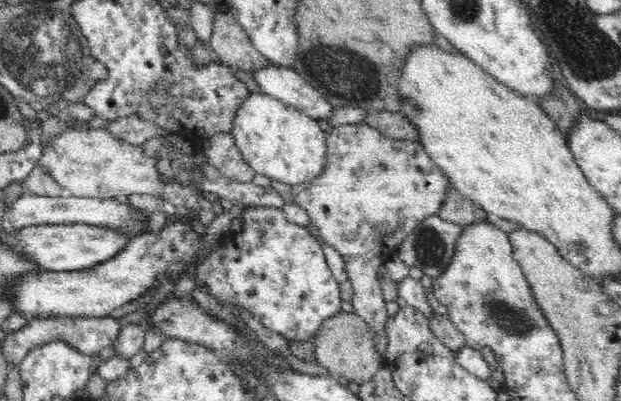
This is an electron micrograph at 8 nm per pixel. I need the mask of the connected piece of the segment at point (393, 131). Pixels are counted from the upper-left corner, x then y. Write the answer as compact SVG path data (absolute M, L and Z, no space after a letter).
M368 110L364 123L378 129L388 138L418 141L418 129L401 111Z

